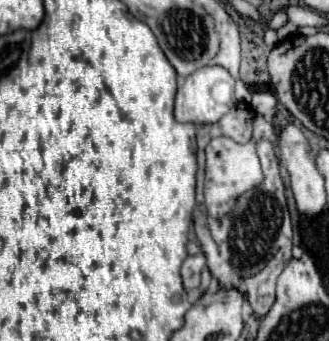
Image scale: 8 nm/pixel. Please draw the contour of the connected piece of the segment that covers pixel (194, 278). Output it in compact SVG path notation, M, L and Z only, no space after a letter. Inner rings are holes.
M193 255L193 257L187 257L185 259L183 269L181 269L181 275L183 275L183 285L185 285L187 291L199 287L203 267L205 267L205 257L203 255Z

